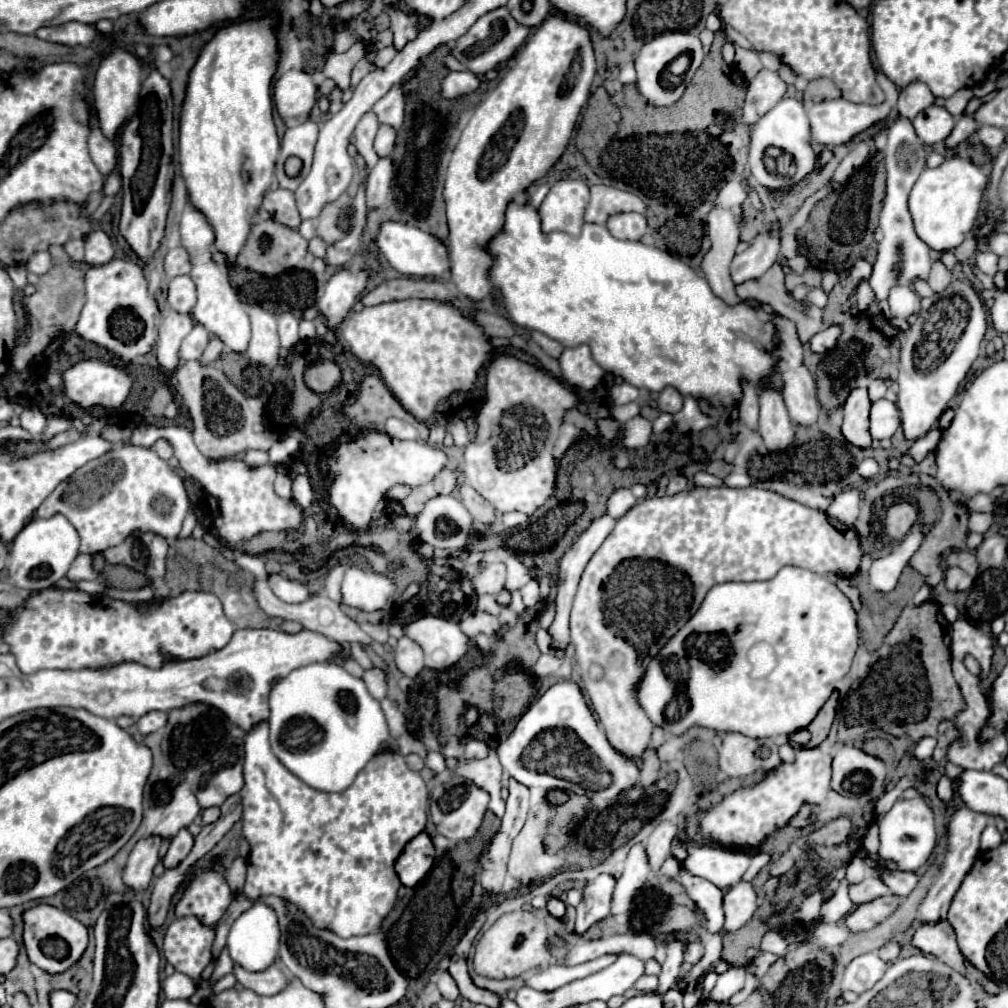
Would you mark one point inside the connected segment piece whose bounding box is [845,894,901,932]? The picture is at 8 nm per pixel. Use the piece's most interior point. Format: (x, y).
(866, 916)

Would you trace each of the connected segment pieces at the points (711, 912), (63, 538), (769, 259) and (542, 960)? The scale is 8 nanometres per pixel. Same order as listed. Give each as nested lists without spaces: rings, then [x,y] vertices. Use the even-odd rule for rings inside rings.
[[[683,870],[683,874],[679,874],[679,882],[687,888],[687,894],[695,902],[697,912],[703,914],[705,928],[713,934],[719,932],[723,926],[723,908],[721,908],[723,892],[707,880],[687,874],[687,870]]]
[[[53,514],[51,518],[33,518],[13,540],[9,554],[9,578],[15,586],[27,590],[51,588],[55,582],[65,578],[69,566],[79,556],[79,534],[63,518],[63,514]]]
[[[759,234],[743,254],[735,254],[731,262],[731,278],[735,284],[761,278],[779,256],[779,236]]]
[[[509,912],[503,914],[477,942],[473,968],[485,978],[517,978],[527,970],[543,970],[551,964],[551,952],[547,946],[547,924],[533,912]]]

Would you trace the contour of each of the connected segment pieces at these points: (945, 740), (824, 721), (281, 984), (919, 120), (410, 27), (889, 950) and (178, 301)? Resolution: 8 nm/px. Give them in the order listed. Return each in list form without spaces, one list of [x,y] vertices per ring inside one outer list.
[[[951,720],[941,722],[941,726],[939,726],[939,736],[937,736],[939,744],[937,744],[935,752],[933,752],[933,760],[935,760],[935,762],[941,762],[941,760],[945,758],[945,754],[947,754],[951,742],[953,742],[955,738],[959,738],[959,732],[957,732],[957,728],[953,726],[953,722],[951,722]]]
[[[833,692],[831,698],[823,704],[823,708],[819,710],[819,714],[813,718],[813,722],[807,726],[809,734],[811,734],[811,746],[819,746],[827,734],[829,734],[829,728],[833,724],[833,718],[835,718],[835,706],[837,706],[837,698],[839,694]]]
[[[235,964],[233,972],[237,976],[237,982],[243,988],[249,988],[261,996],[275,996],[281,990],[285,990],[289,984],[289,976],[279,964],[271,964],[267,970],[261,970],[261,972],[249,972],[249,970],[243,970],[243,966]]]
[[[933,104],[933,106],[925,108],[913,120],[913,126],[925,144],[937,144],[937,142],[943,142],[951,134],[951,130],[955,126],[955,118],[945,108]]]
[[[391,6],[387,10],[387,14],[391,16],[391,32],[393,32],[393,48],[399,52],[403,50],[403,46],[407,42],[411,42],[411,38],[415,38],[415,34],[419,34],[415,22],[403,14],[397,6]]]
[[[885,944],[883,948],[879,948],[879,956],[885,960],[885,962],[891,962],[899,956],[901,952],[901,946],[899,944]]]
[[[175,276],[169,282],[167,302],[175,312],[189,314],[195,306],[195,284],[191,276]]]

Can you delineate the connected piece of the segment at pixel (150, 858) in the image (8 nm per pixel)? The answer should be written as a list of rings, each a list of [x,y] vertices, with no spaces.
[[[151,836],[151,838],[143,838],[135,844],[133,852],[129,854],[127,866],[123,870],[123,884],[129,890],[139,890],[143,892],[153,878],[153,868],[159,860],[157,852],[161,846],[161,838]]]

